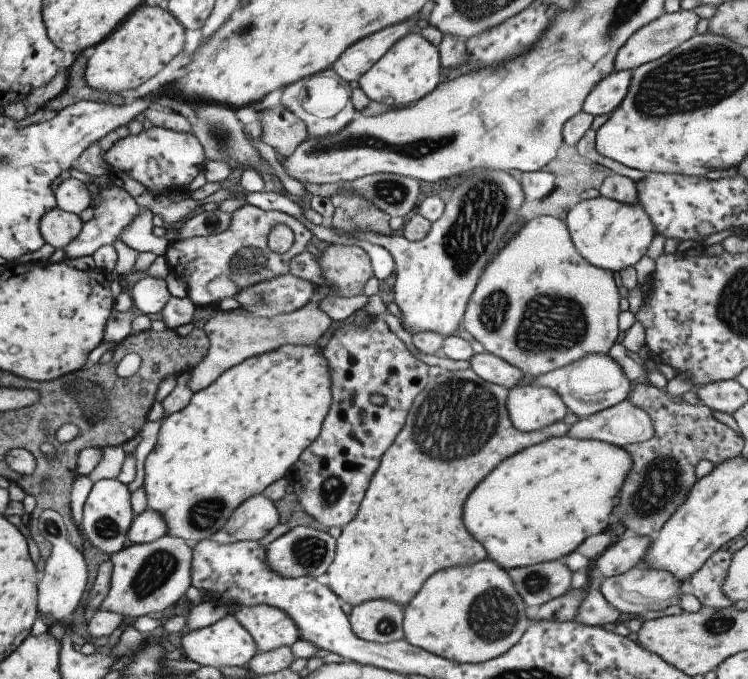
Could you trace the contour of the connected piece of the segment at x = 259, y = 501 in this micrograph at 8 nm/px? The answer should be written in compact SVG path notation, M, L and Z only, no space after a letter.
M255 495L241 503L209 540L217 544L258 541L279 520L274 504L263 495Z

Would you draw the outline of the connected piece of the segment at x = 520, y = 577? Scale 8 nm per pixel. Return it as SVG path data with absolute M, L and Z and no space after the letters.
M561 559L506 570L525 606L541 606L570 588L571 571Z

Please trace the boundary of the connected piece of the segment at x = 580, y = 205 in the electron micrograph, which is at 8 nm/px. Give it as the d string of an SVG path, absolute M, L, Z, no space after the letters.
M601 195L580 200L565 214L564 223L581 258L611 273L635 266L655 236L655 228L638 201L623 204Z

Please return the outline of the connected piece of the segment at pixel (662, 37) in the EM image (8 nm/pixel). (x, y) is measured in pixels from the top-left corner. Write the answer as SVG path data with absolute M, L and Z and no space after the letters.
M679 9L673 13L663 13L659 18L651 20L649 24L641 26L637 32L634 32L627 38L623 46L617 51L612 72L632 71L646 62L665 56L667 52L671 52L673 48L679 46L679 44L683 44L685 40L689 40L689 38L696 34L695 26L698 20L699 16L693 10Z

